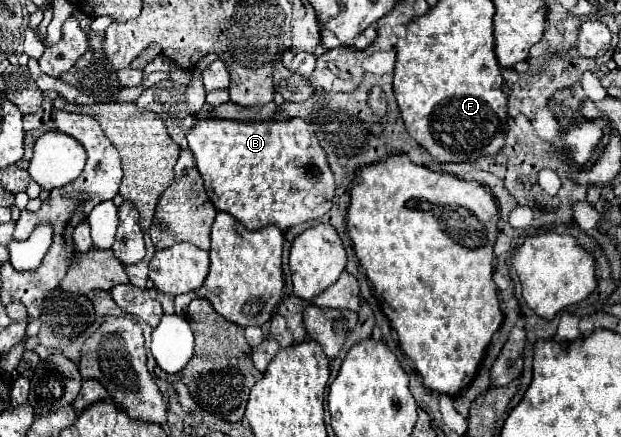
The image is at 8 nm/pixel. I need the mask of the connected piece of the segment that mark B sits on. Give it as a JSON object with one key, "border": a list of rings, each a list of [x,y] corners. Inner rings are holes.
{"border":[[[205,118],[187,132],[187,142],[215,210],[231,214],[247,230],[273,224],[287,232],[291,226],[321,218],[331,210],[333,172],[311,124],[301,118],[283,122]]]}

